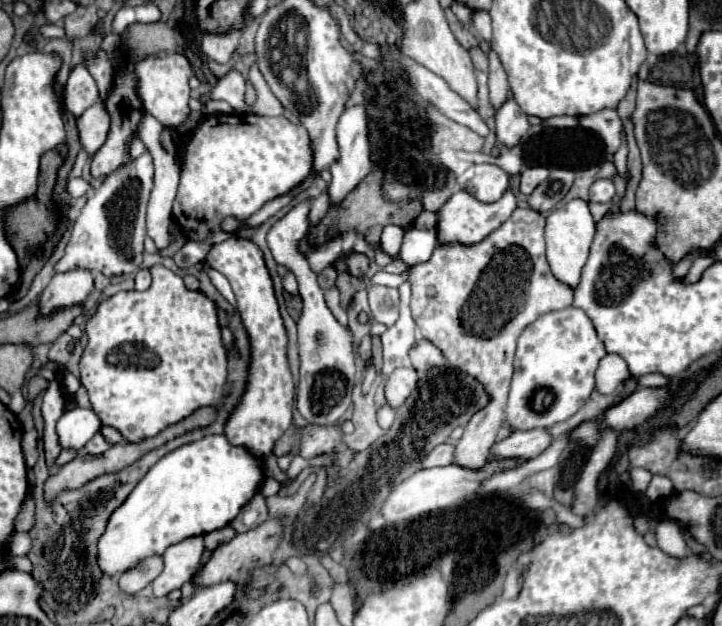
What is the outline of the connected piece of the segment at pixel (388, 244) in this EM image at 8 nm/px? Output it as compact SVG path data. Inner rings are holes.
M386 226L382 230L382 238L380 238L380 250L390 256L390 258L398 258L400 256L400 248L402 248L402 238L404 238L404 230L400 226Z

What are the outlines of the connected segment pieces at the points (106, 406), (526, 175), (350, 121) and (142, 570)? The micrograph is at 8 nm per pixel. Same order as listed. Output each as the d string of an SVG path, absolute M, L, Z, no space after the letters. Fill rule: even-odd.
M154 266L154 268L150 268L150 272L152 272L154 280L152 280L152 286L148 290L144 290L144 292L136 292L136 290L118 292L118 294L102 300L98 304L96 312L86 322L88 344L86 344L86 350L84 350L82 358L80 358L80 382L82 382L82 386L88 392L92 408L96 410L96 414L100 414L102 426L116 428L126 442L140 442L144 438L152 438L158 432L162 432L164 428L180 422L182 418L186 418L188 414L192 414L200 406L212 406L212 404L216 404L222 398L224 384L226 384L226 350L224 350L222 340L220 340L220 324L218 324L218 306L216 306L216 302L210 300L206 294L202 294L198 290L188 290L184 286L182 276L170 272L164 266Z
M534 166L534 168L526 168L524 172L522 172L522 182L520 182L520 192L524 194L524 196L528 196L528 194L532 194L532 190L540 184L540 182L544 182L546 180L546 176L548 176L548 168L544 168L544 166Z
M362 106L348 108L338 122L336 130L338 146L340 146L340 160L336 160L330 168L332 180L328 184L328 196L330 196L330 206L336 206L336 202L344 202L344 198L356 190L356 186L362 182L362 178L370 172L370 142L368 142L368 128L366 128L366 112Z
M152 556L142 560L138 566L134 566L132 570L120 574L118 586L120 590L124 590L126 594L136 594L138 590L142 590L146 584L150 584L162 570L162 558L160 556Z

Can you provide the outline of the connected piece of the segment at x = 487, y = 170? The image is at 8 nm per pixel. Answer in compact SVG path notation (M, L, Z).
M474 164L458 176L458 186L480 202L496 202L508 190L508 174L494 164Z

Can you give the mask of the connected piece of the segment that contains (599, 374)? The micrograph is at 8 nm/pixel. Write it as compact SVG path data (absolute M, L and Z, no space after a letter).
M606 354L596 370L596 392L612 394L626 378L630 378L626 362L618 354Z

